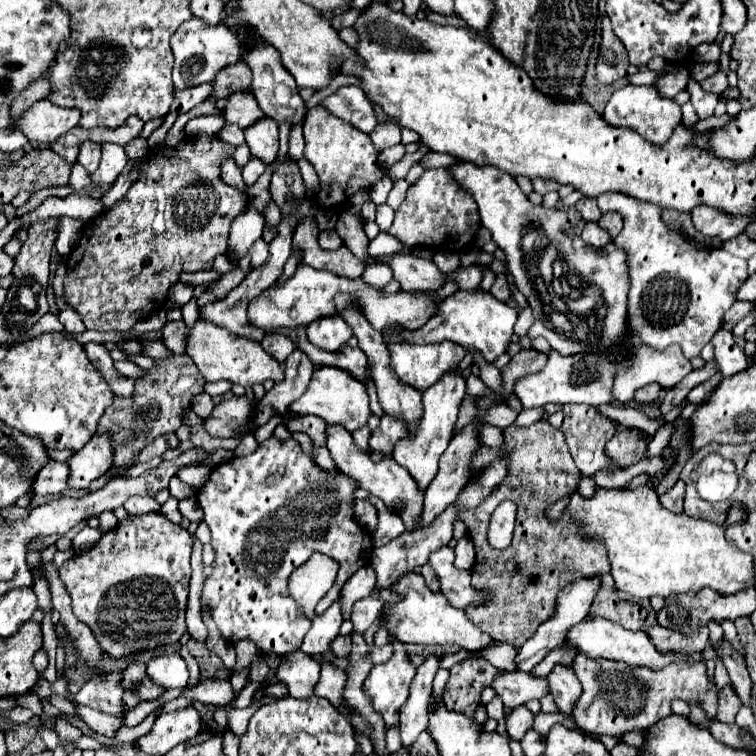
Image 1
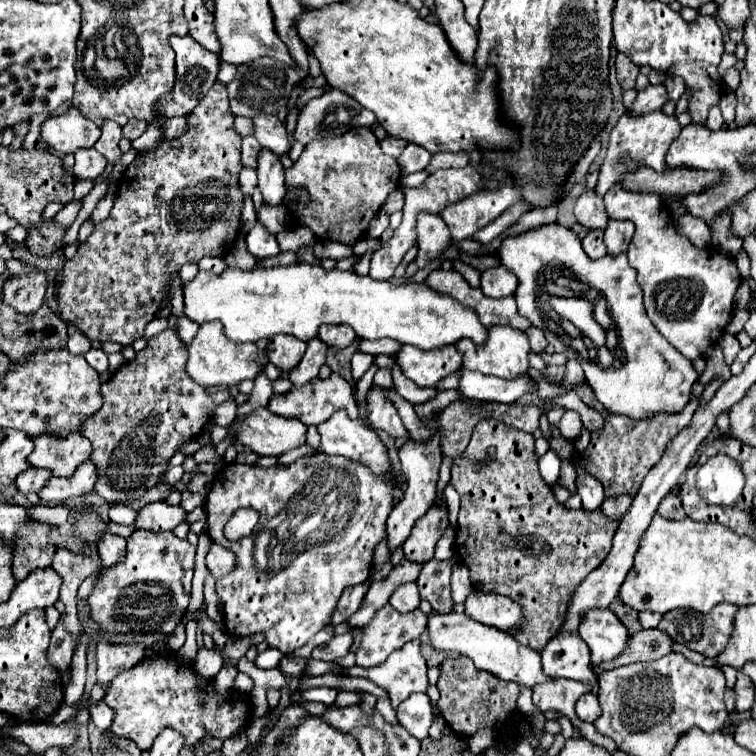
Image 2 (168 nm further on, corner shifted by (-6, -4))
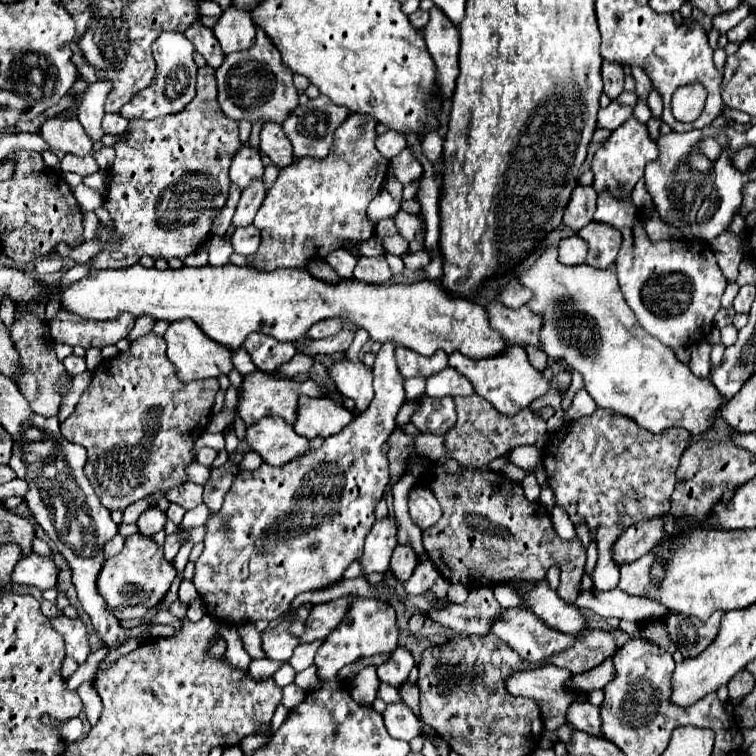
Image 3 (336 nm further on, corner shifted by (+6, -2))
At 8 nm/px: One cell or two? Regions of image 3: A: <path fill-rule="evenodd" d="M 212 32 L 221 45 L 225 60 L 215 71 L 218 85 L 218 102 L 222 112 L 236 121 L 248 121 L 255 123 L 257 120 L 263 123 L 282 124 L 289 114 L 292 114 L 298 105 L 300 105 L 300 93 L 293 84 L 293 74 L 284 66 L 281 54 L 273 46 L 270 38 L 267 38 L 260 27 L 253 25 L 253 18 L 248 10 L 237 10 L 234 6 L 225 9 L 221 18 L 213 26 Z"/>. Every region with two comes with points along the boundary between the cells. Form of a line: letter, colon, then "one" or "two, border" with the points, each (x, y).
A: two, border (256, 27), (254, 42), (248, 49), (225, 55)

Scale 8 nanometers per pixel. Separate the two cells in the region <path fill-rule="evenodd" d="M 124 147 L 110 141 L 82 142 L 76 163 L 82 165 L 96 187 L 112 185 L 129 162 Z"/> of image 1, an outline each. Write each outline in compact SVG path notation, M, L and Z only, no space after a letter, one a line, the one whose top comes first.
M87 141L80 144L76 163L82 165L88 174L92 175L98 169L100 159L101 147L99 147L99 143Z
M102 141L99 143L99 147L101 147L100 165L92 173L91 179L96 187L104 188L112 185L118 179L118 176L125 170L129 157L126 156L124 147L119 144Z

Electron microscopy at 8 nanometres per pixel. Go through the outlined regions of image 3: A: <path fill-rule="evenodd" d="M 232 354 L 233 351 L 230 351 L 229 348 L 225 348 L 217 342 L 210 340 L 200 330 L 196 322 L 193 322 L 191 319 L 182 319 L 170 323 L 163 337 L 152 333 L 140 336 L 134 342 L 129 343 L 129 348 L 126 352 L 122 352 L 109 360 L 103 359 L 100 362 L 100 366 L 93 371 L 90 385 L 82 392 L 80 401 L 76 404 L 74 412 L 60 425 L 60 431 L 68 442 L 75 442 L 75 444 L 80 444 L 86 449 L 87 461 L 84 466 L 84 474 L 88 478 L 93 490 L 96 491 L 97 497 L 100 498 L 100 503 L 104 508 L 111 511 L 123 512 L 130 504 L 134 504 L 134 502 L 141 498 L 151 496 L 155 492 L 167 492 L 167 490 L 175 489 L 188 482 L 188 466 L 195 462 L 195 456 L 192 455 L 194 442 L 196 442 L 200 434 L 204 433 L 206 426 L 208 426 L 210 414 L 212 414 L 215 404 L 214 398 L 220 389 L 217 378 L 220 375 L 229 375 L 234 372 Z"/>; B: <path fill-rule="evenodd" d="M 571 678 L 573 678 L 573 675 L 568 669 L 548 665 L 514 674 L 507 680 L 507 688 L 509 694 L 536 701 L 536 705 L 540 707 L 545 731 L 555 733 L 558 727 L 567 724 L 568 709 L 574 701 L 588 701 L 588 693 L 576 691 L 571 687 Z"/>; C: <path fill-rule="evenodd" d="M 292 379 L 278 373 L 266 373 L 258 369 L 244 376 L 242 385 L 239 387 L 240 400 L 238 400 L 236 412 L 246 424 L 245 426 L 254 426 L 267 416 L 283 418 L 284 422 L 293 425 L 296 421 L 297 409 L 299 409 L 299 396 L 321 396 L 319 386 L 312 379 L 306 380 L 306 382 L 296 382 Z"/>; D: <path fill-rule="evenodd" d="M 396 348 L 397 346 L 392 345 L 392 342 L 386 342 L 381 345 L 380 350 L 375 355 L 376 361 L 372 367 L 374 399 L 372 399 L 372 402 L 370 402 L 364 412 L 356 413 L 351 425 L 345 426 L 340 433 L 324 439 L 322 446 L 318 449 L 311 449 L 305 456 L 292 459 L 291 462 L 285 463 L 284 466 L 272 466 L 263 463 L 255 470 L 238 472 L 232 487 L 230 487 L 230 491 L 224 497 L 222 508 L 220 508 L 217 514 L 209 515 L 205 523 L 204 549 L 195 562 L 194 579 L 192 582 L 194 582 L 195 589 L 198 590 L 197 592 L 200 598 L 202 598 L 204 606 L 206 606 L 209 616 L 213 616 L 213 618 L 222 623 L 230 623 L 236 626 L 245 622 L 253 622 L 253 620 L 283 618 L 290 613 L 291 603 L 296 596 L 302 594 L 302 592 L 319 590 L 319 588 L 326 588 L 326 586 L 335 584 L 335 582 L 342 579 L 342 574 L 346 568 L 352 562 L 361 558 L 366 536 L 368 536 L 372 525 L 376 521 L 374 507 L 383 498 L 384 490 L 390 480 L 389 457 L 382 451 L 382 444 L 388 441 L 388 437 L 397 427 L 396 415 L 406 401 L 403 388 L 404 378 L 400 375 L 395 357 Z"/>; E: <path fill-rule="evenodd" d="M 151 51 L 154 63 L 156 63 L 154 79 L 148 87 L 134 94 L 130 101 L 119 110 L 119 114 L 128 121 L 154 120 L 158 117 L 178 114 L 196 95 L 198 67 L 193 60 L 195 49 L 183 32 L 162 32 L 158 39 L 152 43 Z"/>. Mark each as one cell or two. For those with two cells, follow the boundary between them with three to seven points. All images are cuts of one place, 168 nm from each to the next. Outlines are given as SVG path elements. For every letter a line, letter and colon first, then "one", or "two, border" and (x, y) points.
A: two, border (163, 337), (167, 360), (178, 378), (184, 382), (216, 378)
B: one
C: one
D: one
E: one

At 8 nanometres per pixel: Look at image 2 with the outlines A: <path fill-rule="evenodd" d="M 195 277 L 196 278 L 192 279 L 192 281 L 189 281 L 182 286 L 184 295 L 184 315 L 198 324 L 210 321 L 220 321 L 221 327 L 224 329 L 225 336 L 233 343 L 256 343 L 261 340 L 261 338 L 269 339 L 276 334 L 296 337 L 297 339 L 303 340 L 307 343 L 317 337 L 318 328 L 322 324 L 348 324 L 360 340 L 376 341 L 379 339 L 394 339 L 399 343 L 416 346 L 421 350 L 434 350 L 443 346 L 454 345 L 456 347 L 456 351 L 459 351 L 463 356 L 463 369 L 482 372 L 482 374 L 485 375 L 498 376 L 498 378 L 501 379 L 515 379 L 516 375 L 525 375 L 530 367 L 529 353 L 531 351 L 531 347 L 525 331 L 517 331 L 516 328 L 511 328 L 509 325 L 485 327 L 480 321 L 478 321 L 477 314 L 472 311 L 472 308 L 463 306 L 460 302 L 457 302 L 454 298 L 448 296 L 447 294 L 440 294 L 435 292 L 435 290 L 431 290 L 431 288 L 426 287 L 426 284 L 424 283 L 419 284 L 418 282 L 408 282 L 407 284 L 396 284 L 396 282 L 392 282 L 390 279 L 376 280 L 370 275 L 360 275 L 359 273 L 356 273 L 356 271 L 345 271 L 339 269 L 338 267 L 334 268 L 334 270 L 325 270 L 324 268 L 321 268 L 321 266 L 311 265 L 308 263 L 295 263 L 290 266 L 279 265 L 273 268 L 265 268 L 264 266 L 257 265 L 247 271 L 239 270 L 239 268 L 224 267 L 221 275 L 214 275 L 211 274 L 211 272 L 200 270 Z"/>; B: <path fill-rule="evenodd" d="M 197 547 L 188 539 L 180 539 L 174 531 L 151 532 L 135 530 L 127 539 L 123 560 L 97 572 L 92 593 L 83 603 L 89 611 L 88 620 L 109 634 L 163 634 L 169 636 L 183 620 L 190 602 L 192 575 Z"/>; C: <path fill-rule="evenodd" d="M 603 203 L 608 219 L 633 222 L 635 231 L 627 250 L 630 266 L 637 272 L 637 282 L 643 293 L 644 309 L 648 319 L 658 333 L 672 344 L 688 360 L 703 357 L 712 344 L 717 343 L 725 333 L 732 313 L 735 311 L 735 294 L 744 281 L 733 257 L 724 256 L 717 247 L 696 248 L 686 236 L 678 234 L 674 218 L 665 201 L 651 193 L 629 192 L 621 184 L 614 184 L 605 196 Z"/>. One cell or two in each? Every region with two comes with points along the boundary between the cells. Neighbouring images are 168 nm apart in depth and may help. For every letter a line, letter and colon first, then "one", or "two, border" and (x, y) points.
A: two, border (486, 327), (486, 336), (482, 343), (475, 343), (468, 338), (461, 338), (452, 344)
B: one
C: one

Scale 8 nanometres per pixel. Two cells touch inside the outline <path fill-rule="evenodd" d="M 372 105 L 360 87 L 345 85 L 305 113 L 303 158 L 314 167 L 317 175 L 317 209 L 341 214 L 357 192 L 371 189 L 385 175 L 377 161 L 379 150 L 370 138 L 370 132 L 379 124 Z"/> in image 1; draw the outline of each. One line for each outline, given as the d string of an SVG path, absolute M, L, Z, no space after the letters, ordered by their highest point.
M340 86L331 96L321 100L320 106L335 118L344 120L358 130L369 134L378 126L373 104L367 100L366 94L358 86Z
M315 105L305 113L303 135L303 158L314 167L319 183L319 192L315 196L317 209L341 214L357 192L371 189L385 175L377 161L379 150L375 148L370 135L330 115L323 106Z

